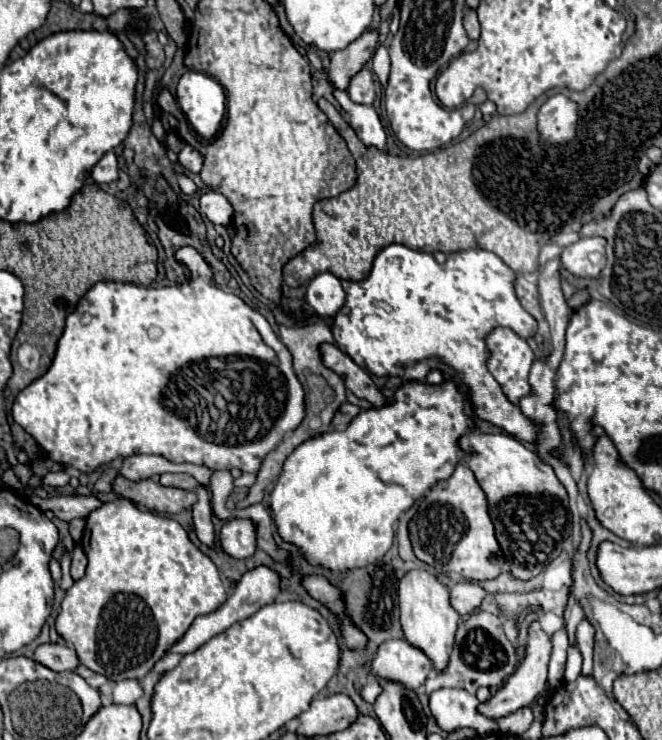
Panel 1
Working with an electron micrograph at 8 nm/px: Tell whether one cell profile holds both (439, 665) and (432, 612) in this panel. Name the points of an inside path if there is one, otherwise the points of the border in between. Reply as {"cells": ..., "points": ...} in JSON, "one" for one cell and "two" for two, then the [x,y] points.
{"cells":"one","points":[[439,639]]}

